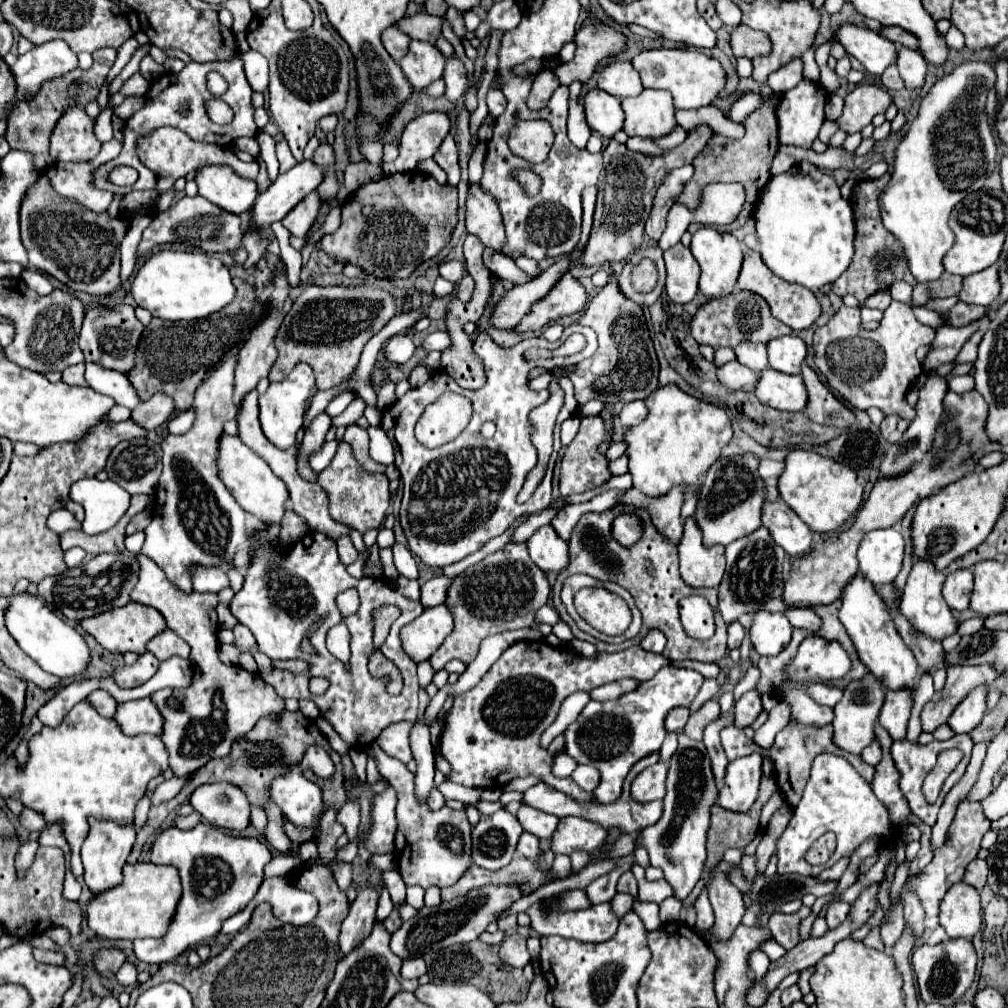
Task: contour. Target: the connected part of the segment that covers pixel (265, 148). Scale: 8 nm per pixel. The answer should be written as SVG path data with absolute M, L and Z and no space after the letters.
M260 130L256 134L256 140L260 144L260 158L266 162L270 178L276 180L276 176L278 176L278 160L276 160L276 141L274 136L270 136L268 132Z

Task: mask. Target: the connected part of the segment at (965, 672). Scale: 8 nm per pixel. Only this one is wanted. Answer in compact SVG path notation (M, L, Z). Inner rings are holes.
M992 664L980 666L960 666L948 668L946 686L932 696L932 700L922 710L922 728L932 732L936 726L944 724L954 708L978 686L992 686L1004 672L998 672Z

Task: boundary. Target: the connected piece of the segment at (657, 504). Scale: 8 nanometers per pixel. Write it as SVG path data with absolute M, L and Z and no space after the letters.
M680 484L678 488L674 486L670 492L662 494L662 496L646 496L640 490L632 488L628 494L624 494L618 504L632 504L638 508L646 508L652 516L652 522L656 524L656 528L660 528L660 532L664 532L664 536L668 536L668 540L676 540L676 544L680 542L682 536L682 518L680 518L680 510L684 504L684 484Z

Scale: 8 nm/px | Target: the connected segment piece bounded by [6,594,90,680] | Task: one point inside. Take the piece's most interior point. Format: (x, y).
(58, 648)

